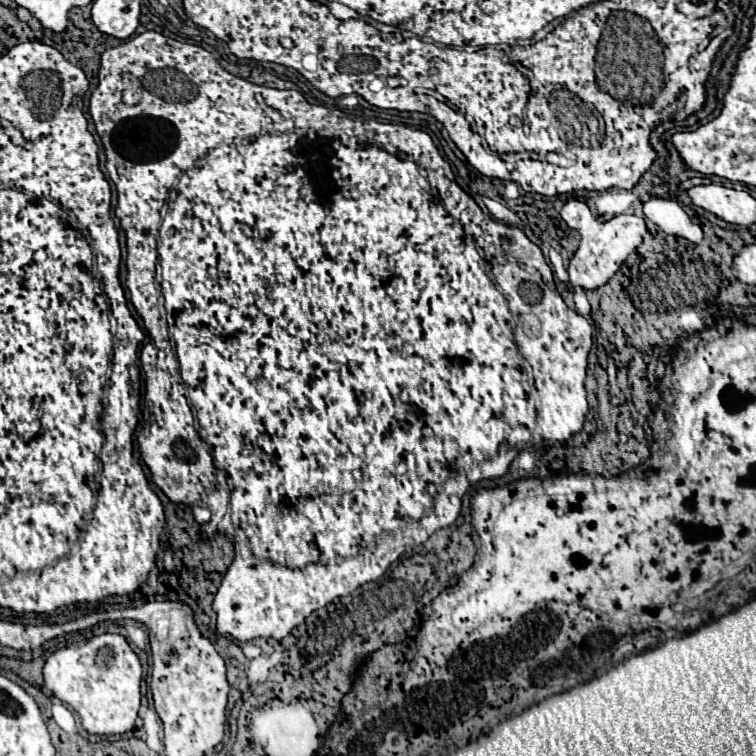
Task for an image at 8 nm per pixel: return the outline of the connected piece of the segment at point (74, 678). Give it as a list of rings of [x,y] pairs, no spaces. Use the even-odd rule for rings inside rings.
[[[103,633],[103,635],[95,635],[91,639],[71,643],[65,649],[57,649],[55,653],[51,653],[47,657],[43,675],[45,675],[47,689],[57,699],[65,701],[79,713],[81,725],[87,729],[87,733],[91,733],[91,735],[123,735],[133,727],[133,723],[137,719],[137,711],[141,707],[139,687],[141,687],[143,667],[141,667],[137,653],[131,649],[131,645],[127,643],[127,639],[123,635]]]

